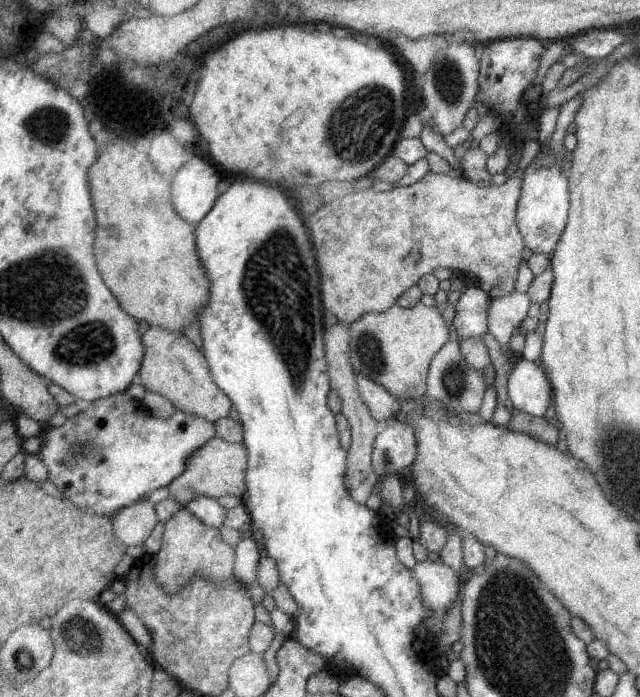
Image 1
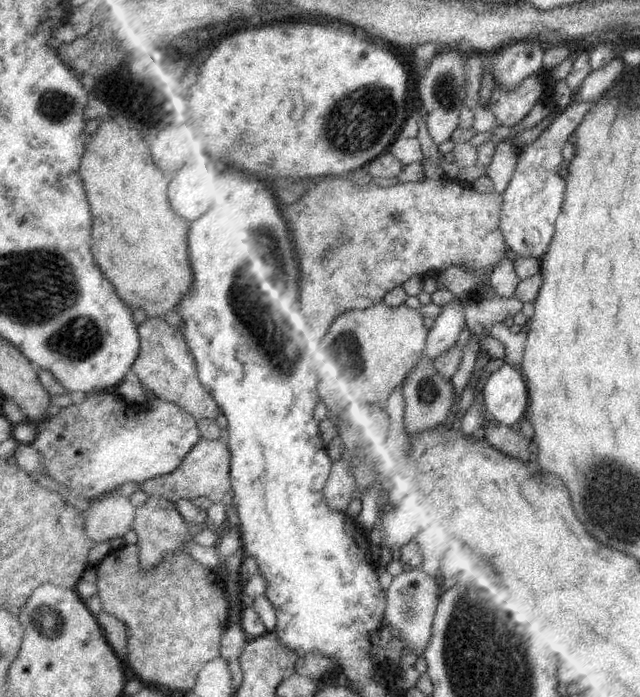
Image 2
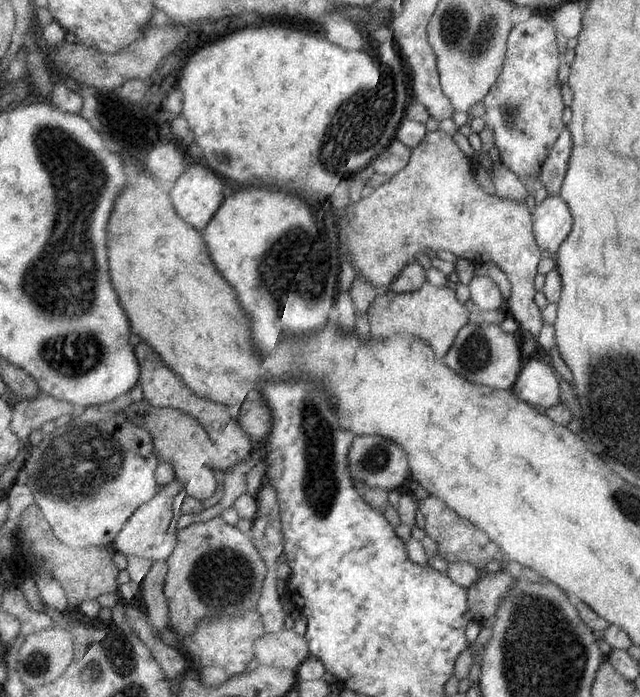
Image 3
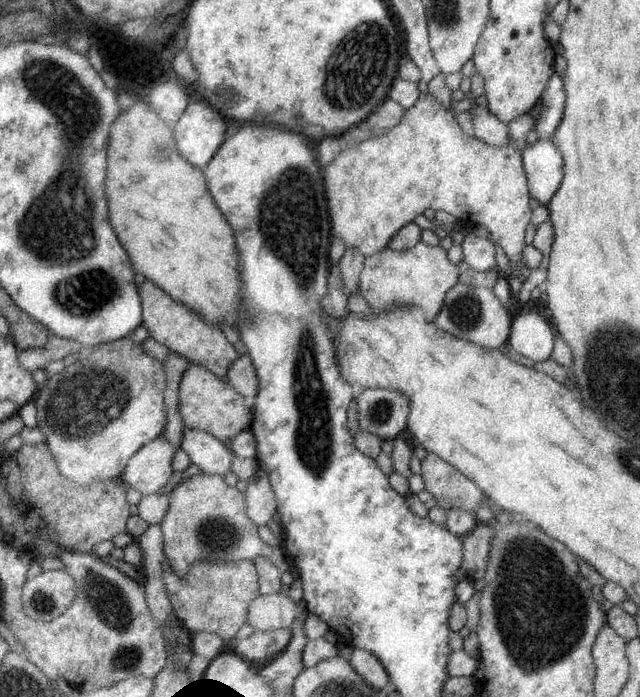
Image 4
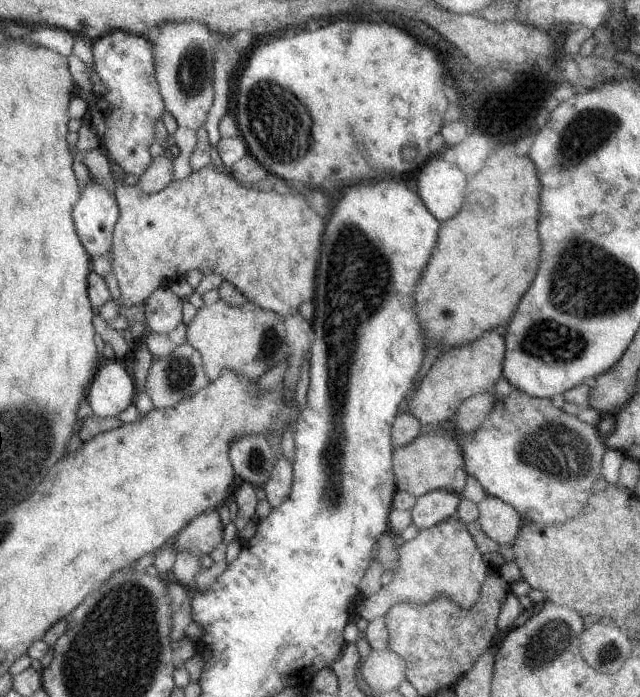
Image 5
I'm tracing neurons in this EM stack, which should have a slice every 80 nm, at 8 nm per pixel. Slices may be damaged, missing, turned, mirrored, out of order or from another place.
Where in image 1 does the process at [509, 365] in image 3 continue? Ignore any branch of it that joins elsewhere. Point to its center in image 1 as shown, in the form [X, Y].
[461, 389]

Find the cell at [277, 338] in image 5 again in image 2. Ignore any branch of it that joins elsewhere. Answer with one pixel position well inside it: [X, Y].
[371, 351]

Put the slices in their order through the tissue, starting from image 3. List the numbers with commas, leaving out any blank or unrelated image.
3, 4, 5, 1, 2

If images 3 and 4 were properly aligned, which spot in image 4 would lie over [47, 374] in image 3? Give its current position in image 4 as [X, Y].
[54, 312]

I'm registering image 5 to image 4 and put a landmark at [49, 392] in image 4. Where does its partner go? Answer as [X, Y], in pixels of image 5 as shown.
[593, 441]

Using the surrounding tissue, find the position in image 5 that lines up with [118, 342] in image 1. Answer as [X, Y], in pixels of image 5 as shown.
[521, 342]

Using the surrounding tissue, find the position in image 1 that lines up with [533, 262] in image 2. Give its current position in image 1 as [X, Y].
[546, 254]

